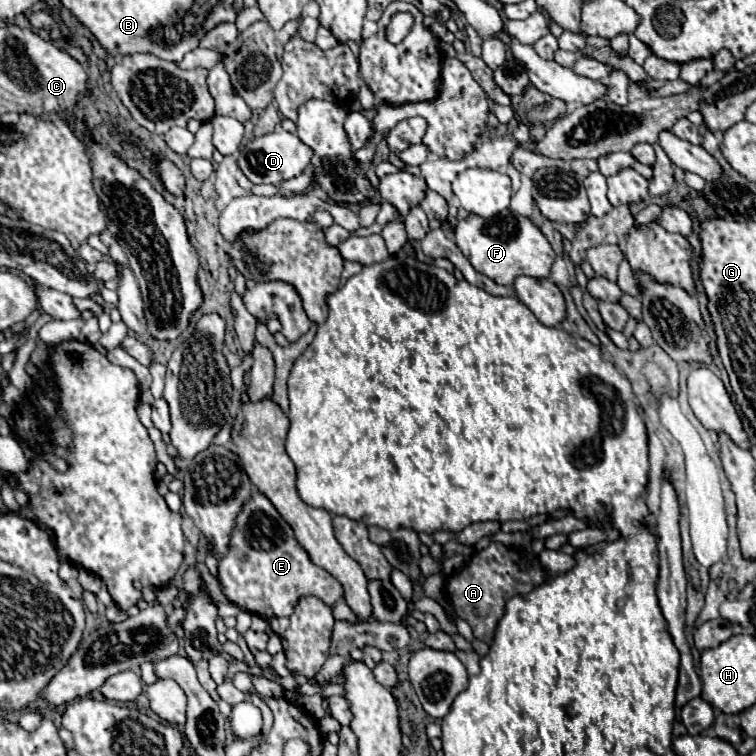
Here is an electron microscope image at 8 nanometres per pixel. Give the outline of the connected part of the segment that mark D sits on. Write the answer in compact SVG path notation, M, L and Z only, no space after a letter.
M275 130L271 134L251 140L247 146L241 148L239 168L253 184L279 184L299 176L311 164L311 158L313 150L307 144L303 144L295 134L285 130Z

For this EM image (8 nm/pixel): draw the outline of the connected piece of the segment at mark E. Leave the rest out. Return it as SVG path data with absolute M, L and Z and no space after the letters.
M253 492L237 514L229 552L219 560L217 574L225 598L241 610L261 618L291 616L297 600L307 594L321 598L327 606L343 598L339 582L323 582L323 568L307 558L307 552L295 542L291 526L261 492Z

